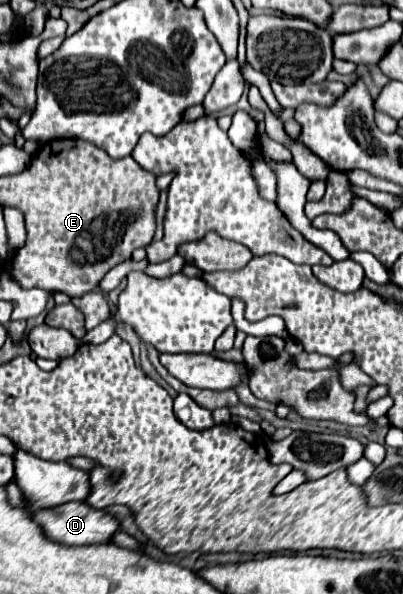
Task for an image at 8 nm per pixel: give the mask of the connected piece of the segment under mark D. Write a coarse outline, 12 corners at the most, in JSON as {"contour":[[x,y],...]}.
{"contour":[[84,502],[34,520],[64,546],[110,544],[120,520]]}

